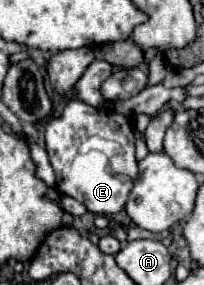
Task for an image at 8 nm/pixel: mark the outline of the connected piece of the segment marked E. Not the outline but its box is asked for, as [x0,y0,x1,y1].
[45,99,137,215]

